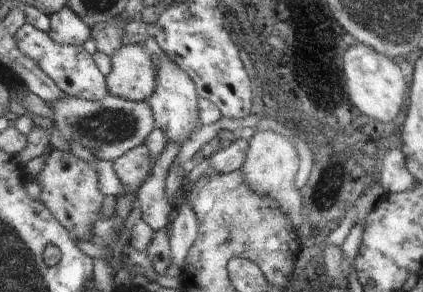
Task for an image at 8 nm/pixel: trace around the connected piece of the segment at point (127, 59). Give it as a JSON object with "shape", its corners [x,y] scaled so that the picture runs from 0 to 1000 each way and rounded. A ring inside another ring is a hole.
{"shape":[[[291,154],[260,195],[265,236],[248,264],[255,322],[303,346],[345,346],[369,291],[364,226],[345,164],[338,154]]]}

